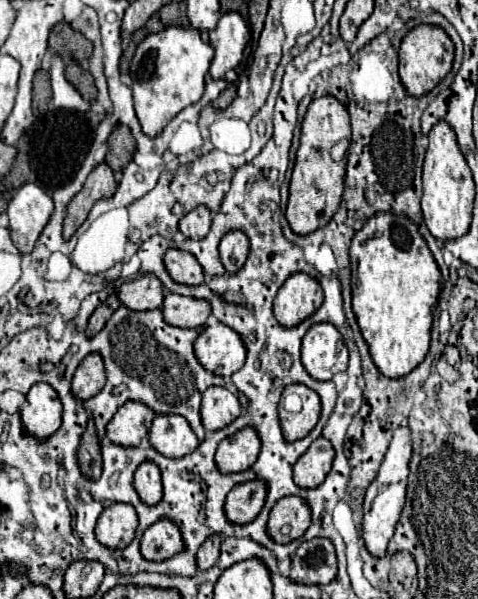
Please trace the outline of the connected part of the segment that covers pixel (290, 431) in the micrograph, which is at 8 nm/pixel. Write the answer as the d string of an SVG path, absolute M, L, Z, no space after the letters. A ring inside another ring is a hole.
M287 385L281 395L281 403L279 403L279 419L281 419L281 431L283 431L285 441L295 443L295 441L307 437L307 433L315 427L319 413L321 413L321 401L315 391L311 391L305 385ZM289 393L297 393L303 399L303 409L295 415L291 415L283 409L283 399Z

